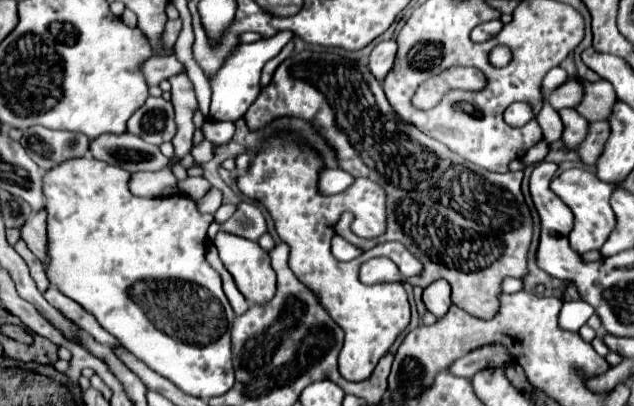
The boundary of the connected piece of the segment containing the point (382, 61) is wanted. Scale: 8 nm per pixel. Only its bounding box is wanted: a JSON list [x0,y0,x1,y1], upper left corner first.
[369,39,397,81]

